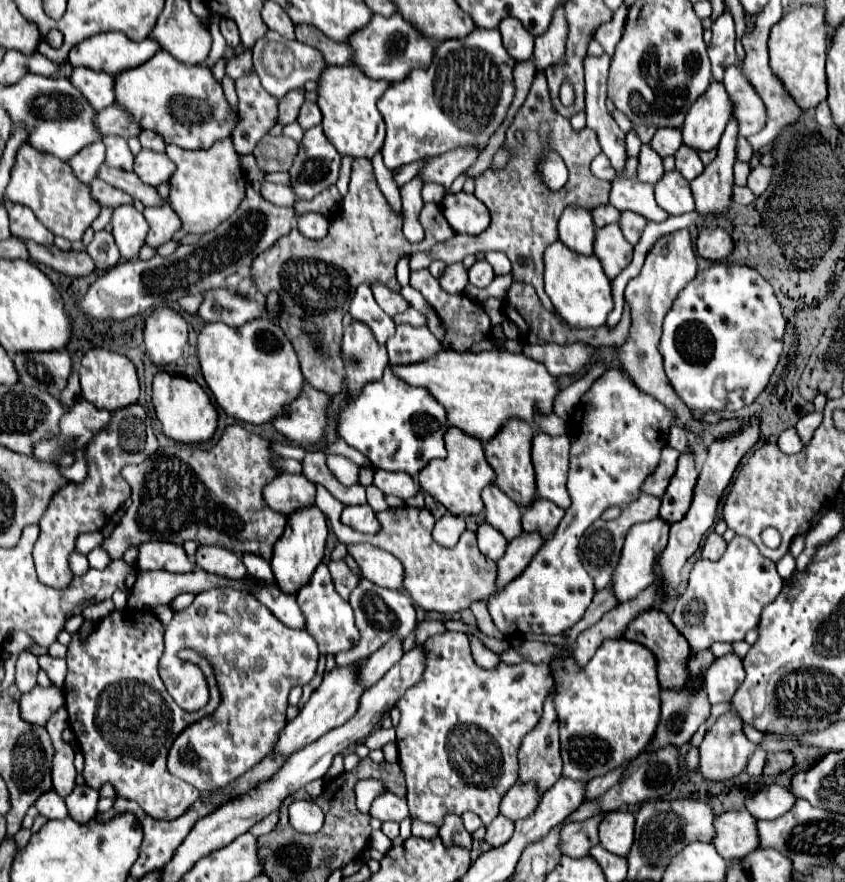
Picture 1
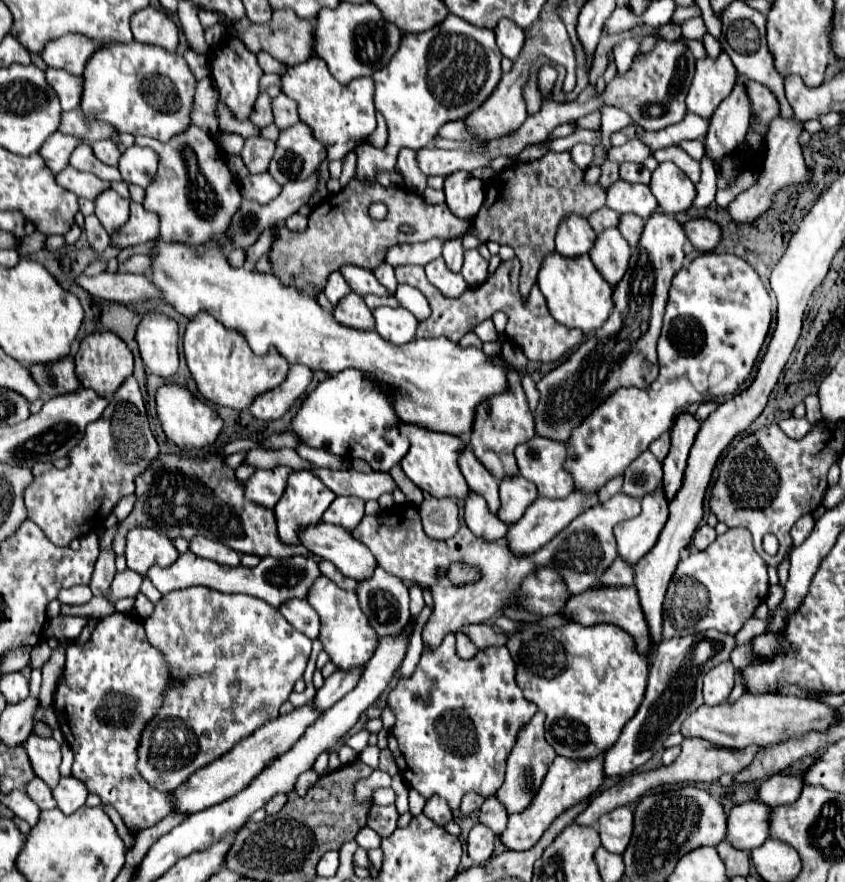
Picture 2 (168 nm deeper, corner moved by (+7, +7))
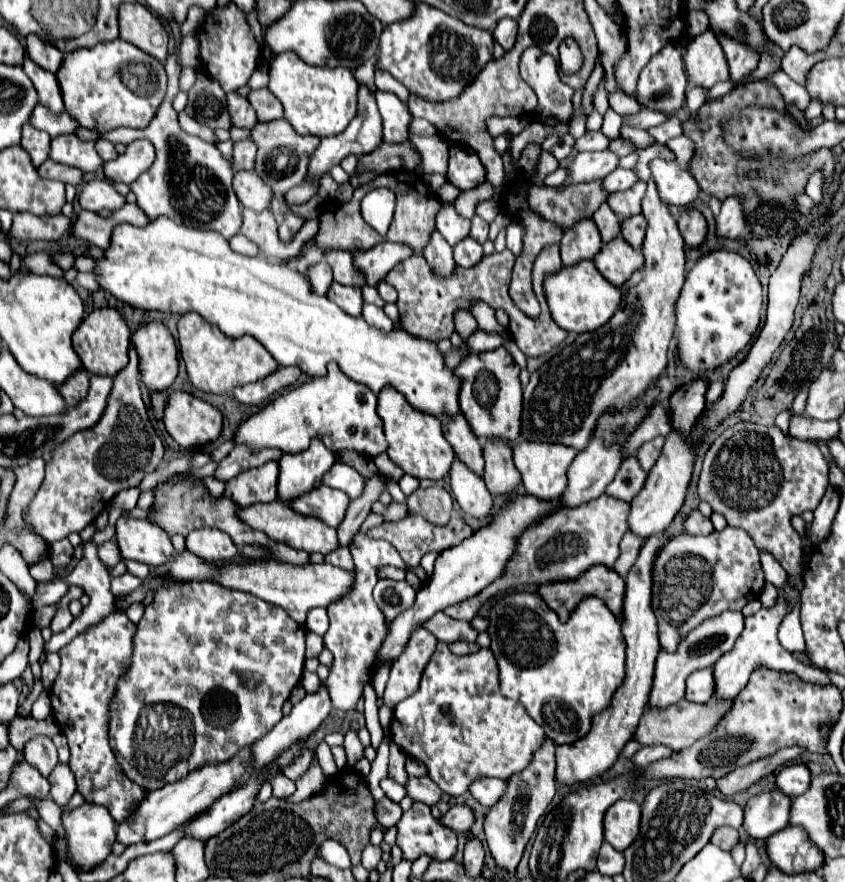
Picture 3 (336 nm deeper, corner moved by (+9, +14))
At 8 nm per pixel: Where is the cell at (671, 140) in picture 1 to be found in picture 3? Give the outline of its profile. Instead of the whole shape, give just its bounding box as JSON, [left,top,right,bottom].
[558,150,618,188]

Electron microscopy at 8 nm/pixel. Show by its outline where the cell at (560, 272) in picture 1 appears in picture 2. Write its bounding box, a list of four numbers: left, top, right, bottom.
[538,251,614,333]

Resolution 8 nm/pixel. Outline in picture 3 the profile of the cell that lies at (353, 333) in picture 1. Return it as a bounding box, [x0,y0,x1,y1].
[326,282,362,316]

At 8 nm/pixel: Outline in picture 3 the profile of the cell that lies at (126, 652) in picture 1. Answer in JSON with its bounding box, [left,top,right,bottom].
[50,612,144,822]

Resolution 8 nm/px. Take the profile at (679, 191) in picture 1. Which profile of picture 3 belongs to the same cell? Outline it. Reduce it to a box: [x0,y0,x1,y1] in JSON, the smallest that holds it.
[650,160,700,206]

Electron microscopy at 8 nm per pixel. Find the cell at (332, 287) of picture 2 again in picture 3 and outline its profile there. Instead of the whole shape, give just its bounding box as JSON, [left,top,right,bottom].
[306,262,332,296]

